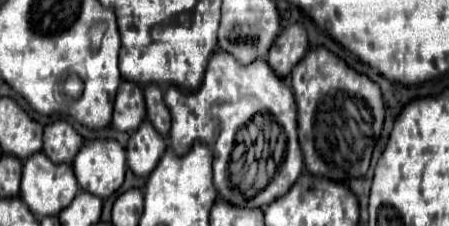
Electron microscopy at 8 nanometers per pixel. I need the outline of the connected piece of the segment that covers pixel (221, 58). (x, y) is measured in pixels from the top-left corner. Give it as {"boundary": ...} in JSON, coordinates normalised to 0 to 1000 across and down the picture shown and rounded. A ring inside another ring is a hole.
{"boundary":[[[481,212],[463,265],[463,301],[459,301],[459,336],[454,336],[454,363],[450,381],[441,389],[441,407],[401,407],[401,389],[392,381],[379,381],[365,416],[365,451],[374,460],[374,487],[383,496],[383,566],[379,566],[379,646],[383,664],[405,690],[410,673],[419,673],[419,655],[428,646],[432,619],[454,619],[454,637],[468,646],[472,681],[477,681],[477,823],[481,841],[490,850],[490,867],[499,885],[508,885],[512,903],[530,903],[530,912],[570,912],[575,903],[575,867],[561,876],[561,885],[548,885],[526,832],[517,832],[512,814],[512,779],[508,779],[508,708],[512,708],[512,673],[521,655],[521,602],[530,584],[535,558],[543,558],[566,504],[579,504],[579,496],[601,496],[606,513],[615,513],[615,540],[633,566],[633,602],[641,602],[641,637],[637,637],[637,699],[633,699],[633,726],[628,743],[619,752],[619,770],[601,796],[601,814],[579,850],[579,920],[597,912],[606,885],[633,867],[641,850],[641,832],[659,805],[659,788],[668,779],[673,761],[673,664],[668,664],[668,637],[664,637],[664,584],[659,584],[659,451],[655,451],[655,425],[650,425],[650,398],[641,381],[641,363],[619,336],[615,319],[606,319],[601,283],[584,257],[570,257],[566,274],[557,274],[552,292],[539,292],[512,230],[499,230],[490,212]]]}

